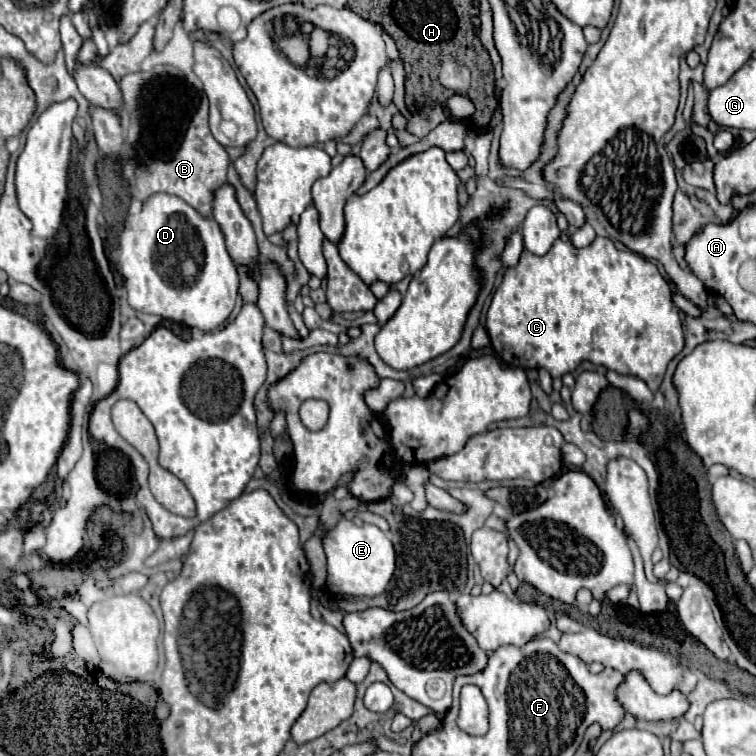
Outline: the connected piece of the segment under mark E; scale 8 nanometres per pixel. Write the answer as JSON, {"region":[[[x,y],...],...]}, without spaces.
{"region":[[[341,518],[341,522],[333,530],[329,530],[325,534],[323,546],[325,546],[325,554],[327,554],[325,590],[329,594],[333,594],[337,598],[343,598],[343,596],[363,598],[363,596],[379,596],[379,594],[383,594],[383,590],[389,584],[389,580],[393,576],[393,570],[395,570],[395,550],[393,550],[393,544],[391,544],[391,540],[389,540],[389,536],[385,532],[381,532],[377,526],[371,526],[371,524],[357,526],[355,522],[349,522],[347,518]]]}

